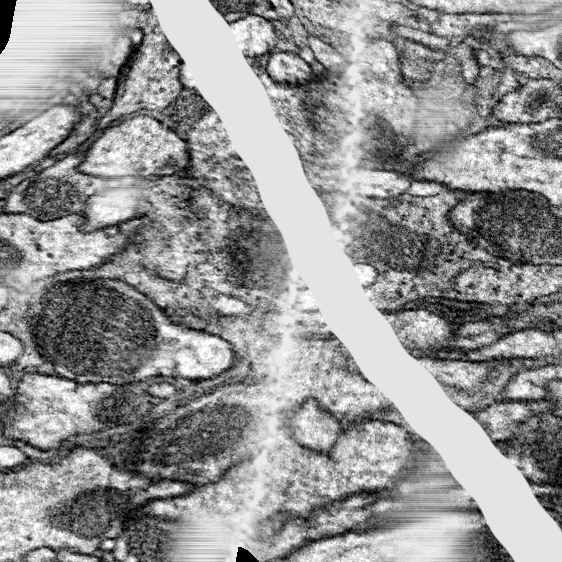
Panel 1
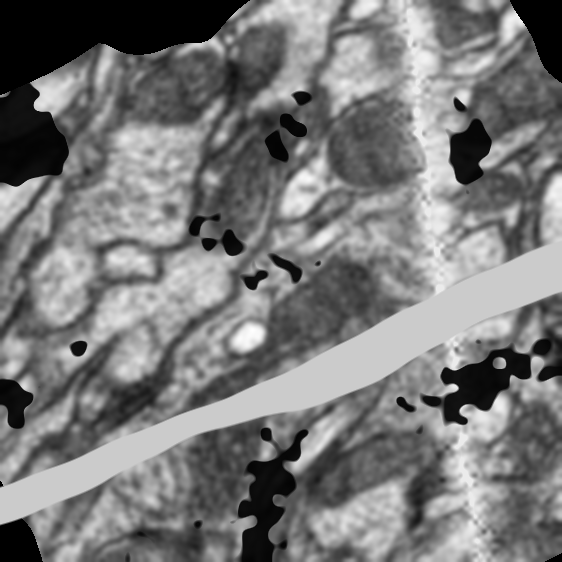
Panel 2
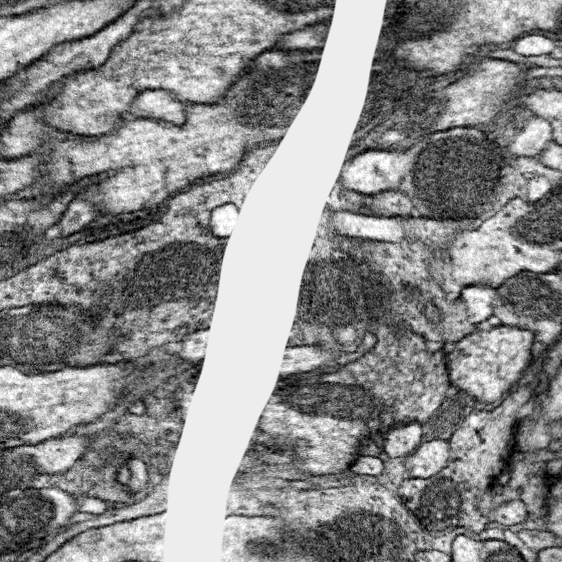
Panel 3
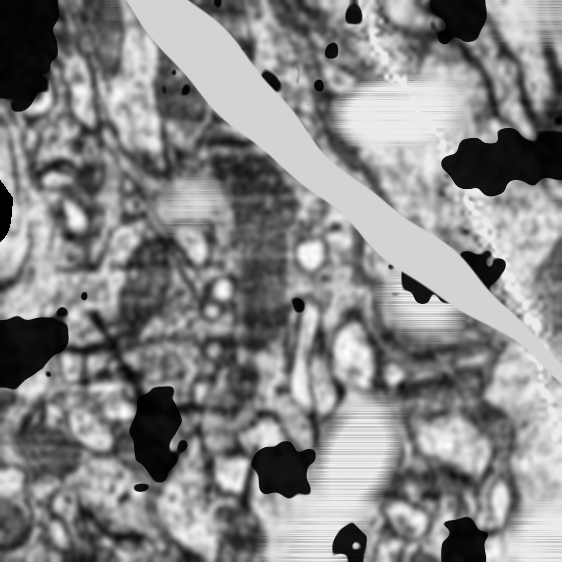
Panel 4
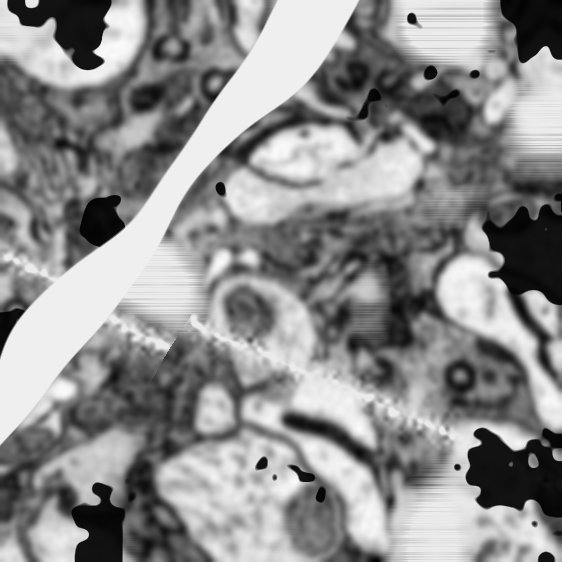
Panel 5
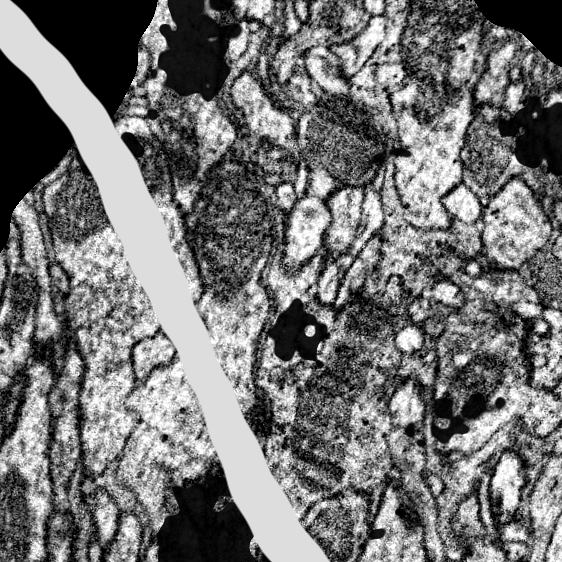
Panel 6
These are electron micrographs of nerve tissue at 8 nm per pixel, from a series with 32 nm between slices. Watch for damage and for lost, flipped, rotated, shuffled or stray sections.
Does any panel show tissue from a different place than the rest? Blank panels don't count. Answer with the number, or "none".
5

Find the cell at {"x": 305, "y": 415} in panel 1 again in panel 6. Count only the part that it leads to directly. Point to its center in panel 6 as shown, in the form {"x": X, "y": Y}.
{"x": 147, "y": 354}

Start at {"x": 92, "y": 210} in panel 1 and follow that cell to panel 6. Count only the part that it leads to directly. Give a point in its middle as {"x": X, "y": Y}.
{"x": 463, "y": 204}

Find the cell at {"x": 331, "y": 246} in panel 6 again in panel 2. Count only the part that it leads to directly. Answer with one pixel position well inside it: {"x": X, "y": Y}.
{"x": 331, "y": 204}

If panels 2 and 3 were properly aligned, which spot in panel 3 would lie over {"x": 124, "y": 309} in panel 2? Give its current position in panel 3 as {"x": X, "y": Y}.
{"x": 146, "y": 143}

